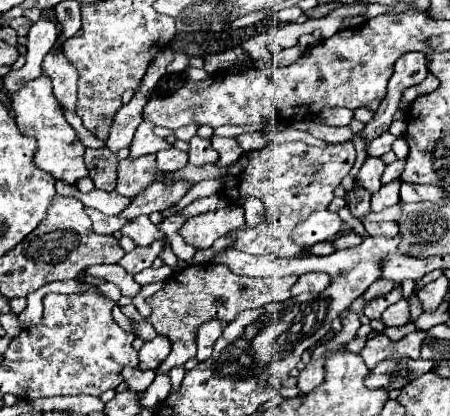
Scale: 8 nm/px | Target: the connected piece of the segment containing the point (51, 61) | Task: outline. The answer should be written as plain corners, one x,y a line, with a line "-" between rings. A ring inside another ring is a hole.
50,52
42,62
44,74
52,80
54,96
64,112
76,112
76,70
62,52

